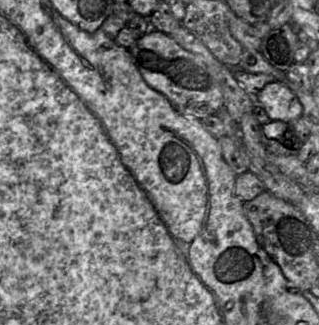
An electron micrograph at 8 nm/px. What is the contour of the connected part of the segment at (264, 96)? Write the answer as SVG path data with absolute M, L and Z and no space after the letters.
M286 82L268 83L258 93L256 101L272 121L291 123L302 116L302 104Z

